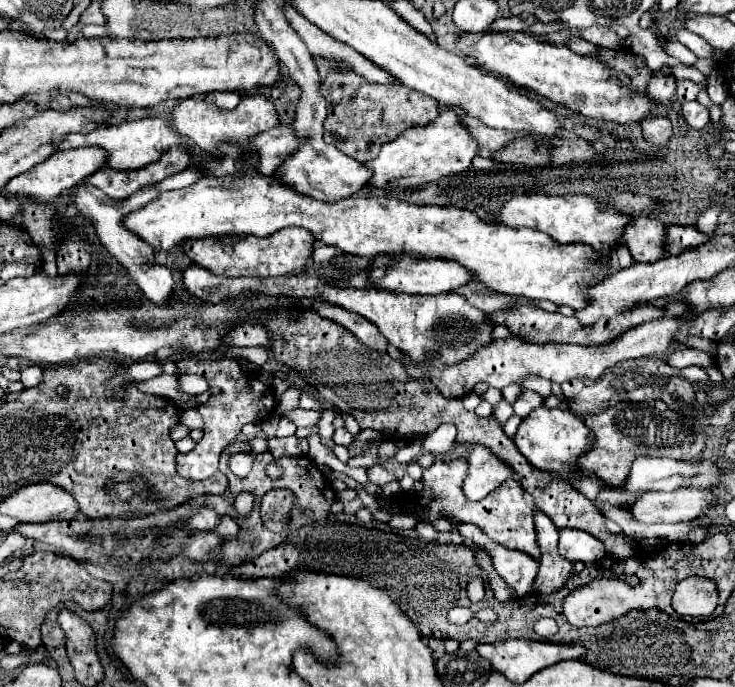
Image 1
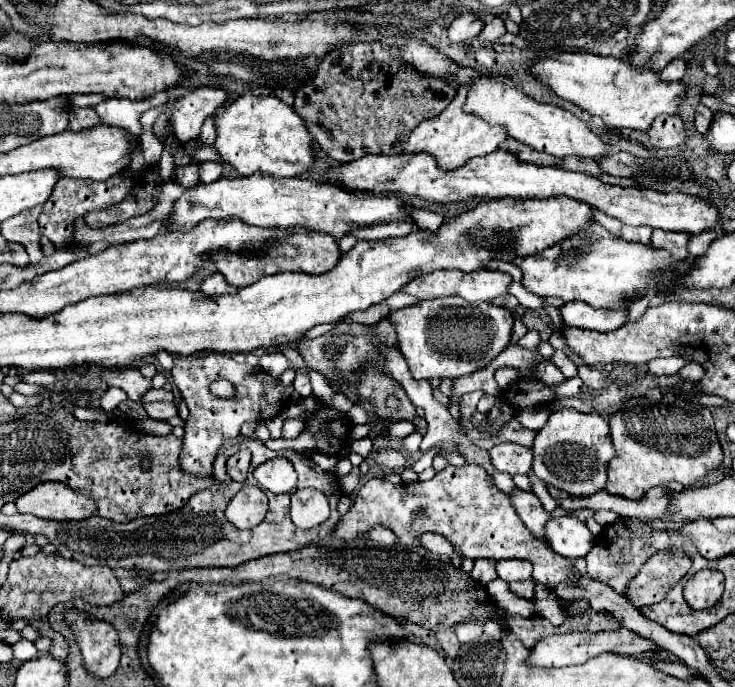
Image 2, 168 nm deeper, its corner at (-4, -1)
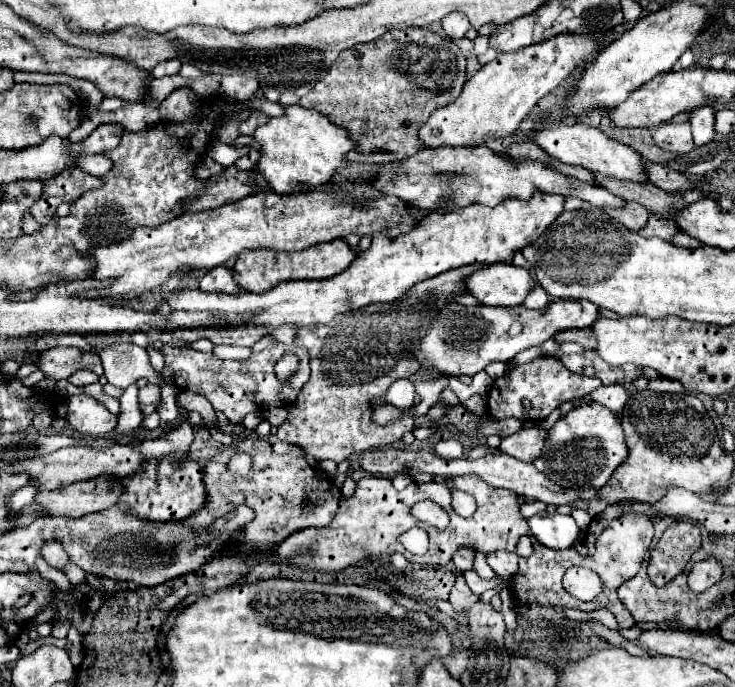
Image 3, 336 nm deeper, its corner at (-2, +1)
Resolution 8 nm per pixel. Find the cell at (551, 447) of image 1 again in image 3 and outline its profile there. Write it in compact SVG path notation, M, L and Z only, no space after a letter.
M591 402L577 406L555 422L555 426L549 430L545 450L539 458L533 460L533 466L565 488L603 488L613 470L627 458L627 454L629 452L625 446L619 414L611 412L599 402Z

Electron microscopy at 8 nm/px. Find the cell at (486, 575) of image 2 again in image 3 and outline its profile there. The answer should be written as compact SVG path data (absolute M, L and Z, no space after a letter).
M459 550L453 554L453 564L463 572L463 570L473 570L473 560L475 552L473 550Z

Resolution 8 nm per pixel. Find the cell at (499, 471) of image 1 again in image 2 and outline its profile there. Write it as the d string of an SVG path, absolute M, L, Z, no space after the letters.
M497 444L489 450L491 462L499 472L509 474L527 474L531 470L533 448L525 448L519 444Z

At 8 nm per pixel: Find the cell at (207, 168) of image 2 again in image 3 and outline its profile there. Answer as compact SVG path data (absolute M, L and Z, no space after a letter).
M211 142L209 146L211 146L211 148L209 148L209 156L211 156L217 164L221 164L223 168L229 168L237 158L245 156L247 150L249 150L249 148L235 150L233 146L229 146L229 144L221 144L221 142Z

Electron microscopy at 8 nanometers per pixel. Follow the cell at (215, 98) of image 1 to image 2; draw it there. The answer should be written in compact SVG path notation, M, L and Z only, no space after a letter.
M201 86L177 98L171 114L171 126L173 126L175 138L183 144L195 140L199 136L199 130L205 118L215 114L217 108L221 108L227 100L229 96L225 90L211 88L211 86Z

